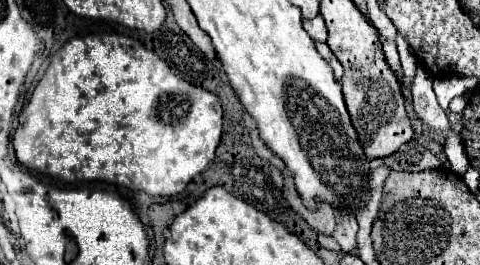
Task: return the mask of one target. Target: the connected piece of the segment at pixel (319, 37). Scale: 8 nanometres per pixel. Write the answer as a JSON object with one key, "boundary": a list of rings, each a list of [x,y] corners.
{"boundary":[[[317,16],[313,20],[303,20],[303,28],[305,28],[305,32],[309,32],[309,36],[315,42],[325,42],[327,40],[327,28],[325,28],[325,22],[323,22],[321,16]]]}

